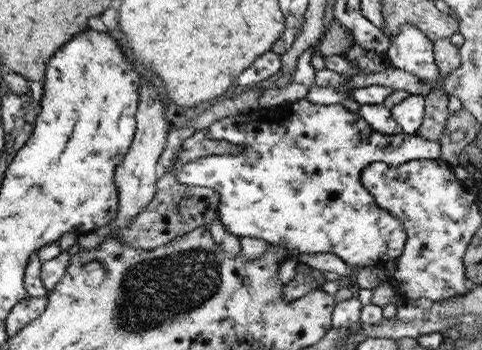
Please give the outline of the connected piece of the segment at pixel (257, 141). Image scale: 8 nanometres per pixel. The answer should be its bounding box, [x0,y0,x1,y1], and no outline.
[158,95,441,267]

